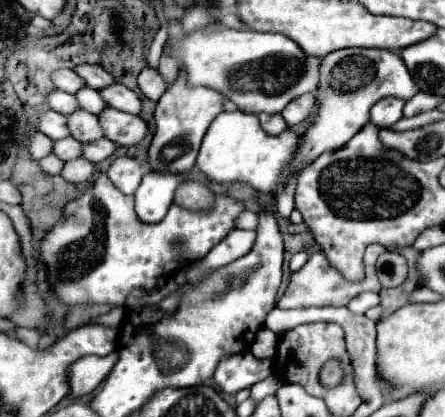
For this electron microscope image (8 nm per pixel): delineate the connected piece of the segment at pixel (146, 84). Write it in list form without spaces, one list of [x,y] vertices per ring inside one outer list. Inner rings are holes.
[[[147,66],[147,68],[143,68],[141,74],[139,74],[139,88],[141,88],[141,92],[143,92],[147,98],[151,98],[153,102],[157,102],[159,96],[167,90],[167,82],[165,82],[163,76],[159,74],[159,70]]]

